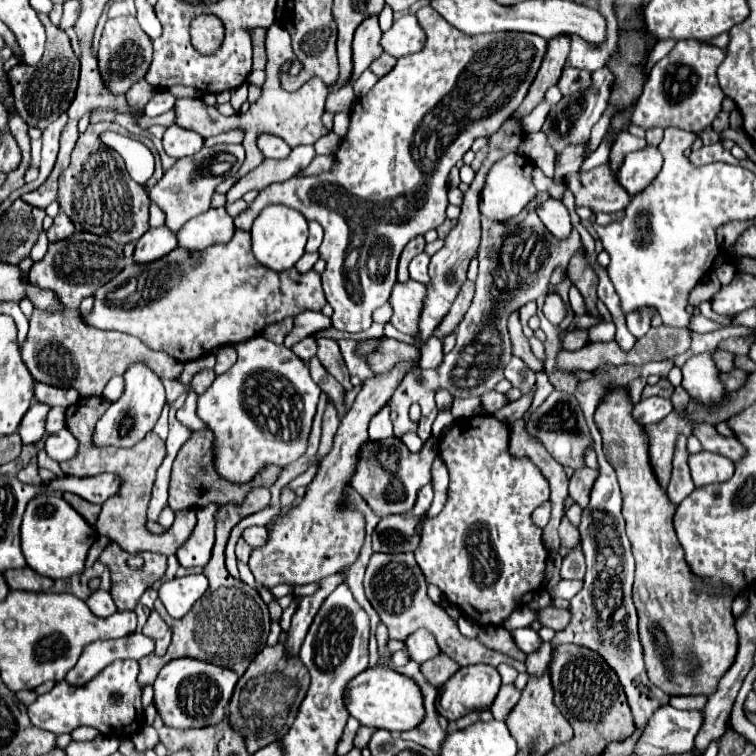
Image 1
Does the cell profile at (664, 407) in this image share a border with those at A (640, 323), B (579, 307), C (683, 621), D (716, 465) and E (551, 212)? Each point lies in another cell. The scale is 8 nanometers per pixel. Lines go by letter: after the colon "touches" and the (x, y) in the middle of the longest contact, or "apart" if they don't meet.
A: apart
B: apart
C: touches (635, 418)
D: apart
E: apart

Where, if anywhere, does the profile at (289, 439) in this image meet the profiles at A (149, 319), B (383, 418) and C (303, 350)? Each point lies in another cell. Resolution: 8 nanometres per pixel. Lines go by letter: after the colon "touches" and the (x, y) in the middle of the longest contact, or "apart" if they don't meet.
A: touches (248, 339)
B: apart
C: touches (298, 355)

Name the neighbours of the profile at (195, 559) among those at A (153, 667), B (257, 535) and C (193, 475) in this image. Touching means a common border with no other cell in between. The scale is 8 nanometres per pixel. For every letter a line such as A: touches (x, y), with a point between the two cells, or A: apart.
A: touches (214, 536)
B: apart
C: touches (209, 503)

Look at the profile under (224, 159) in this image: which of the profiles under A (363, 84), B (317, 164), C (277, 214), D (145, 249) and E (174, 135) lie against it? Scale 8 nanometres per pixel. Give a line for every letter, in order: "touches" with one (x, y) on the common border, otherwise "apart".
A: apart
B: apart
C: apart
D: touches (169, 229)
E: touches (190, 155)

